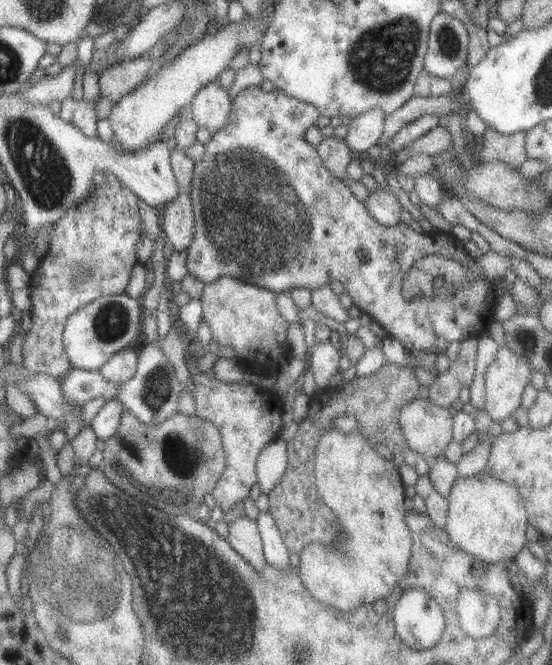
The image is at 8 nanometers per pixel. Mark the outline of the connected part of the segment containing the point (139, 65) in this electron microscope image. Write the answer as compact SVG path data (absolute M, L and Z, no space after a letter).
M141 56L105 67L98 74L100 96L107 98L112 106L115 105L122 96L133 92L151 76L151 63L149 58Z

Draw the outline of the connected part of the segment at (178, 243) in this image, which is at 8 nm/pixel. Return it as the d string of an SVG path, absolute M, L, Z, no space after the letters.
M187 193L178 195L159 210L159 231L173 247L173 252L184 253L194 231L192 204Z

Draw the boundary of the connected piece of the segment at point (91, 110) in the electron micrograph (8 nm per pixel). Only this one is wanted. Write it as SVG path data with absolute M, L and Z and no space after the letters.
M70 96L60 103L58 116L61 120L77 128L81 134L87 137L95 137L96 122L98 121L95 103L99 98L94 100L82 98L79 101L75 101Z

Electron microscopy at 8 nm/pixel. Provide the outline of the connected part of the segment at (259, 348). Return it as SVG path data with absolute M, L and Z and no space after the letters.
M224 276L205 283L199 300L201 320L205 320L205 328L211 332L211 341L221 348L232 348L236 360L261 364L261 368L281 368L291 356L285 342L288 322L277 312L274 292Z

